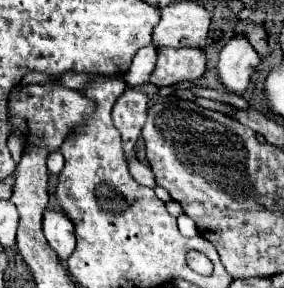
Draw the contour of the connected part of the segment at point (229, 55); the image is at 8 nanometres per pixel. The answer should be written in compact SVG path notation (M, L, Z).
M244 35L232 37L220 51L218 77L230 93L242 95L248 87L250 75L256 71L260 61L256 61L256 51Z

